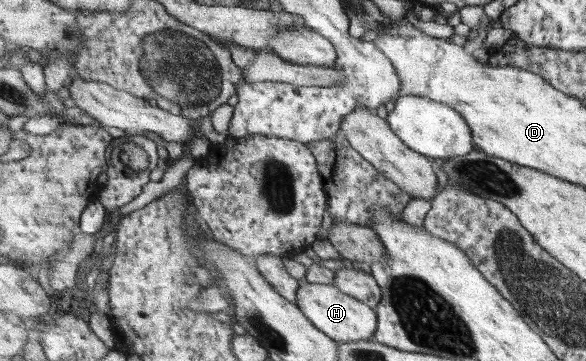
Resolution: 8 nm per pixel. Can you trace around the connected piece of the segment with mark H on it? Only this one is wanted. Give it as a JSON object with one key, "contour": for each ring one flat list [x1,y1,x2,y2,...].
{"contour":[[301,281,298,291,298,303,303,313,329,337,336,342,363,341,376,335,378,315,376,308,359,301,356,297,341,291,334,284,313,284]]}

